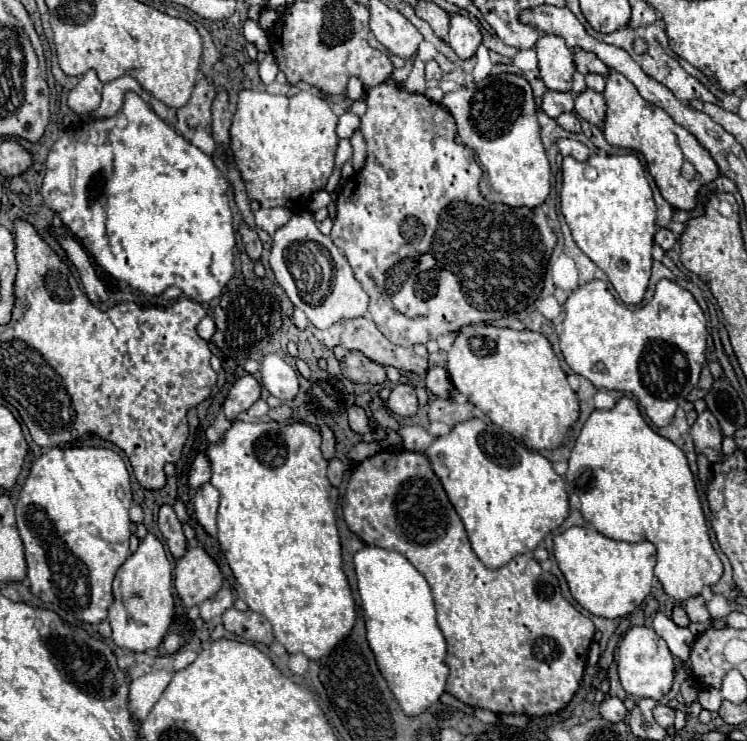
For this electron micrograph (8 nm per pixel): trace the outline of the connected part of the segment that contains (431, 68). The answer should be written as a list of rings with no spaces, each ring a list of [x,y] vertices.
[[[430,60],[430,62],[426,64],[426,80],[428,80],[428,84],[438,84],[440,78],[442,78],[440,66],[436,64],[436,60]]]

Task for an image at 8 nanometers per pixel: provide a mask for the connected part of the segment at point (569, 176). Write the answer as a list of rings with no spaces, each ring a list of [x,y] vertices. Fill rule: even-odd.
[[[594,154],[585,163],[576,162],[572,156],[566,156],[562,164],[562,176],[564,176],[564,184],[560,192],[560,200],[562,200],[560,208],[572,230],[574,242],[608,276],[622,302],[640,304],[650,280],[652,246],[656,234],[656,204],[652,198],[650,184],[646,180],[644,166],[632,154],[626,156]]]

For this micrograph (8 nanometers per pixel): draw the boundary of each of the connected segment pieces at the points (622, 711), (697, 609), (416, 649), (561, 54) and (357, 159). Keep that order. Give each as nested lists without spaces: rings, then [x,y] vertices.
[[[606,696],[600,702],[600,716],[604,720],[610,720],[610,722],[620,722],[620,720],[626,718],[626,706],[622,704],[622,700],[612,698],[612,696]]]
[[[692,596],[692,598],[688,598],[688,600],[684,602],[684,608],[686,608],[686,612],[688,612],[690,622],[706,622],[706,620],[710,618],[702,596]]]
[[[364,546],[354,554],[354,566],[368,642],[376,654],[378,668],[404,714],[418,716],[440,700],[450,672],[444,662],[446,640],[436,624],[430,586],[406,556],[386,548]]]
[[[544,34],[536,42],[536,54],[546,88],[554,92],[570,92],[576,64],[566,42],[560,36]]]
[[[354,132],[350,142],[352,142],[352,148],[354,148],[352,166],[354,166],[354,172],[358,172],[364,166],[364,160],[366,160],[366,144],[364,144],[364,138],[362,138],[360,132]]]

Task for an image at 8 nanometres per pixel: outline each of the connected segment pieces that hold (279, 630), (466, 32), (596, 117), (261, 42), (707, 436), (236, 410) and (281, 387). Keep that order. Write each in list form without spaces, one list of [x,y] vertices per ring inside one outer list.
[[[236,420],[224,434],[218,444],[208,444],[206,456],[210,460],[212,468],[212,478],[210,484],[220,492],[220,506],[218,506],[218,544],[222,554],[228,560],[230,570],[234,572],[236,582],[244,590],[244,602],[252,612],[260,612],[262,616],[268,618],[274,630],[274,638],[290,652],[302,652],[310,660],[320,660],[322,656],[328,656],[332,648],[352,630],[354,620],[356,620],[356,606],[354,598],[346,580],[346,574],[342,570],[342,554],[340,554],[340,538],[338,538],[338,528],[336,525],[336,504],[331,499],[332,485],[326,478],[326,466],[328,462],[324,460],[320,452],[320,432],[314,430],[312,426],[304,422],[290,422],[290,424],[278,424],[274,420],[270,422],[240,422]]]
[[[450,14],[448,44],[460,58],[474,56],[480,42],[482,42],[482,34],[470,18],[462,14]]]
[[[590,88],[584,90],[582,94],[576,96],[576,114],[584,120],[588,120],[594,126],[602,126],[604,116],[606,116],[606,102],[604,96],[598,92],[592,92]]]
[[[248,18],[248,20],[244,22],[244,36],[246,36],[248,42],[254,42],[260,52],[270,52],[268,36],[266,36],[266,32],[256,24],[256,20]]]
[[[704,410],[702,414],[698,414],[698,420],[692,426],[692,438],[694,444],[698,448],[700,454],[704,454],[712,464],[722,460],[722,432],[720,432],[720,424],[714,418],[714,414],[710,410]]]
[[[246,374],[234,382],[226,400],[224,400],[224,414],[228,420],[236,420],[236,416],[248,410],[260,398],[260,384],[254,376]]]
[[[268,354],[260,368],[262,386],[276,398],[292,402],[298,394],[298,374],[278,354]]]

